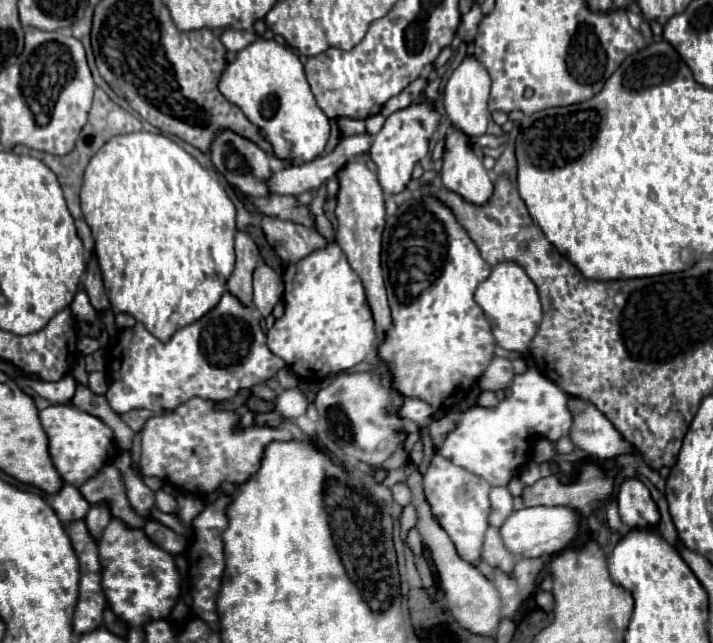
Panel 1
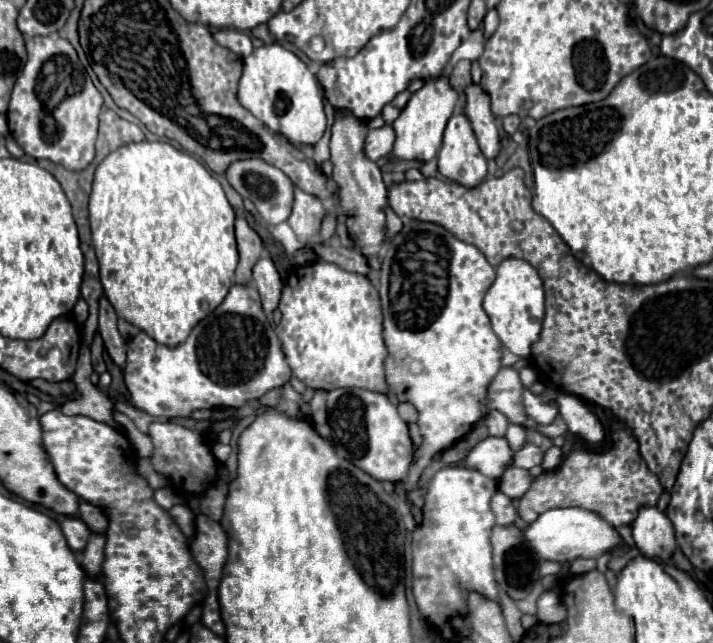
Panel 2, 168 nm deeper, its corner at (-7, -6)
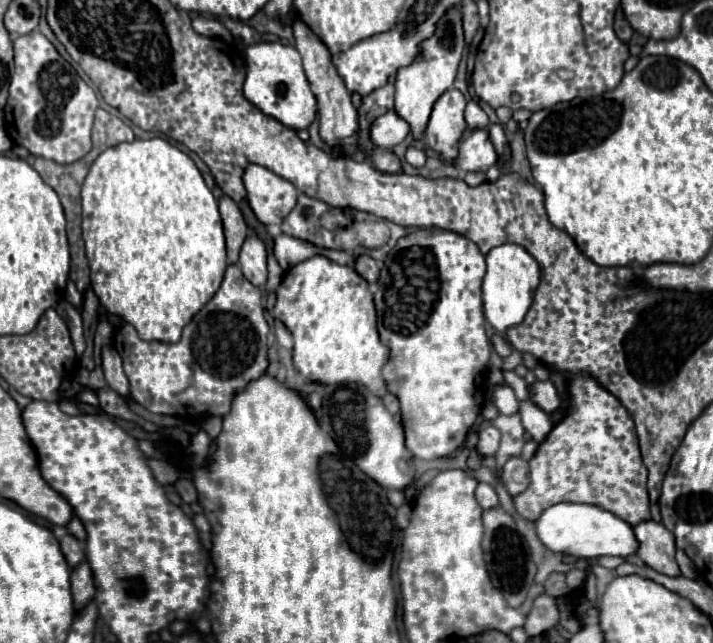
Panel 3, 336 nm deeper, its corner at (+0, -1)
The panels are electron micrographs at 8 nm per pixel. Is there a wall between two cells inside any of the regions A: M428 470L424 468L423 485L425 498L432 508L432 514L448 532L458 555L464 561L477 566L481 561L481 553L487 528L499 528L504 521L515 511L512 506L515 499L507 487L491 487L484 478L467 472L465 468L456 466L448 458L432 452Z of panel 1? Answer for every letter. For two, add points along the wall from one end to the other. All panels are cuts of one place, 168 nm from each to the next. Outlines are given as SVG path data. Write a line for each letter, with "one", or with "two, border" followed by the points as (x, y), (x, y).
A: two, border (491, 487), (488, 495), (490, 502), (489, 526)

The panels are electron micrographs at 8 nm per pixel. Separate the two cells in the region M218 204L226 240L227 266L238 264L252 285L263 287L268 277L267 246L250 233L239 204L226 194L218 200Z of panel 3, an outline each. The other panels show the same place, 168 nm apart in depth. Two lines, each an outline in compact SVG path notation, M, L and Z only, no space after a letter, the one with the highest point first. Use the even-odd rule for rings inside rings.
M224 194L219 200L220 216L224 228L227 250L227 266L238 263L240 250L250 233L239 204Z
M249 233L240 250L239 269L252 285L263 287L267 282L267 246L253 233Z

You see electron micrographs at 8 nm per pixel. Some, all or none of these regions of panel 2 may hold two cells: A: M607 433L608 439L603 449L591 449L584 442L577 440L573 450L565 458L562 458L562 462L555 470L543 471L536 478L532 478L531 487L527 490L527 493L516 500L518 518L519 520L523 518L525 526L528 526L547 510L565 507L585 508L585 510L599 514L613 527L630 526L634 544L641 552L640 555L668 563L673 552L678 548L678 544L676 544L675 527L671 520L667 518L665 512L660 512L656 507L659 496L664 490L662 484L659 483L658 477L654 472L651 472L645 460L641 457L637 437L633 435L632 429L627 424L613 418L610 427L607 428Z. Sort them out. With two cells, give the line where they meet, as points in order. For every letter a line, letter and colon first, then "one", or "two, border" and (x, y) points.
A: two, border (655, 507), (643, 506), (637, 512), (630, 526)

